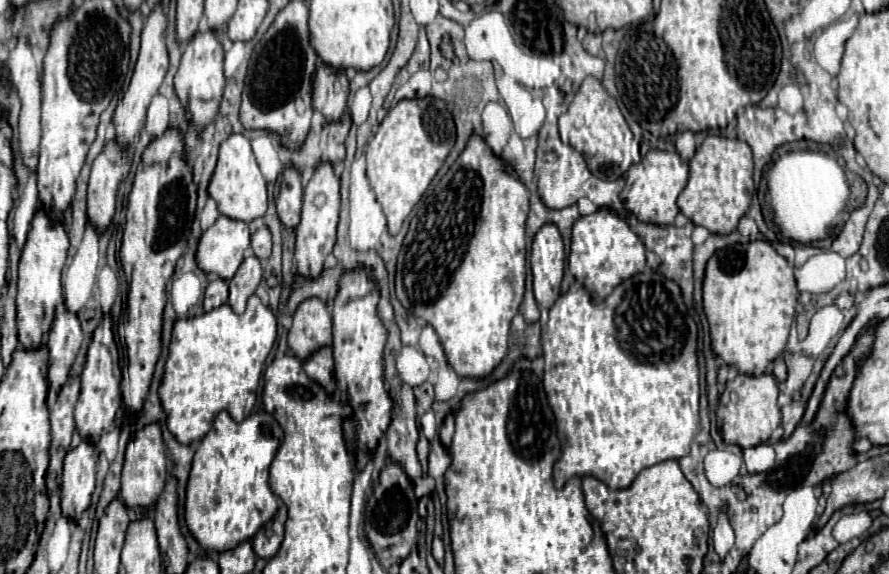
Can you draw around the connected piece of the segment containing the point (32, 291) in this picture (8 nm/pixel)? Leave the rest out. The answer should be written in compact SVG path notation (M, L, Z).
M38 208L28 240L22 248L20 268L18 268L18 296L16 296L16 324L18 340L24 350L36 350L44 344L44 334L54 322L54 310L62 300L60 274L66 264L68 252L68 234L62 222L52 222L50 216Z

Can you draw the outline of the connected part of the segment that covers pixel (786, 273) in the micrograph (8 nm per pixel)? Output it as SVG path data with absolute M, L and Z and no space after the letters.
M756 240L750 244L734 244L718 250L706 264L706 274L702 282L704 314L710 324L712 352L722 358L728 366L736 366L740 374L760 376L768 372L768 366L784 352L790 326L796 318L798 288L794 280L794 268L786 262L766 240Z

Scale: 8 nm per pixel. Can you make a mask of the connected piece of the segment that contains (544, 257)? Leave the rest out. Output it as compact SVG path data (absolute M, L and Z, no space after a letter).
M544 224L534 236L530 268L534 276L534 296L542 312L548 312L560 294L564 274L564 244L554 224Z

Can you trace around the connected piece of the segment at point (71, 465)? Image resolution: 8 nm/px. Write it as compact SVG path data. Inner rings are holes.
M82 440L66 454L62 478L62 516L78 522L82 512L90 508L96 478L96 450Z

